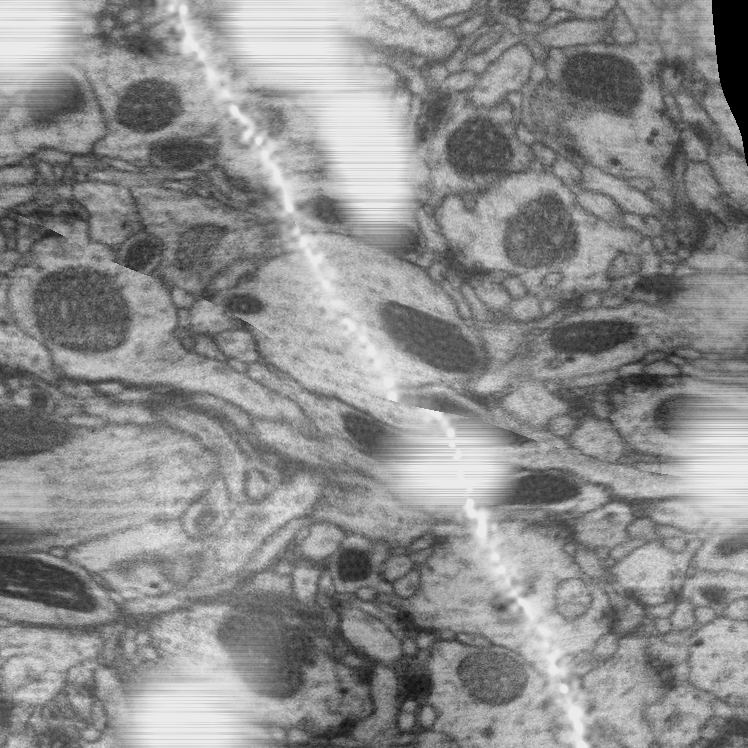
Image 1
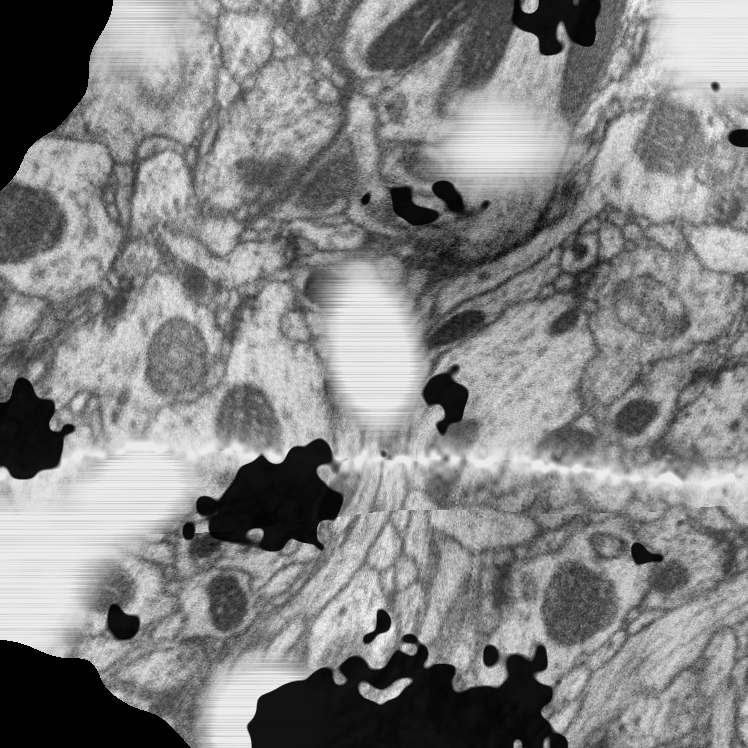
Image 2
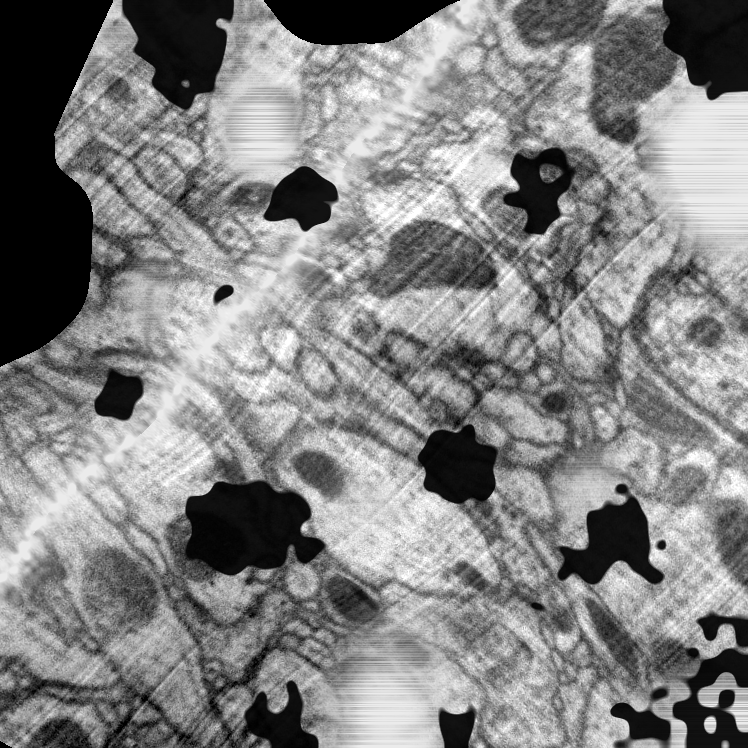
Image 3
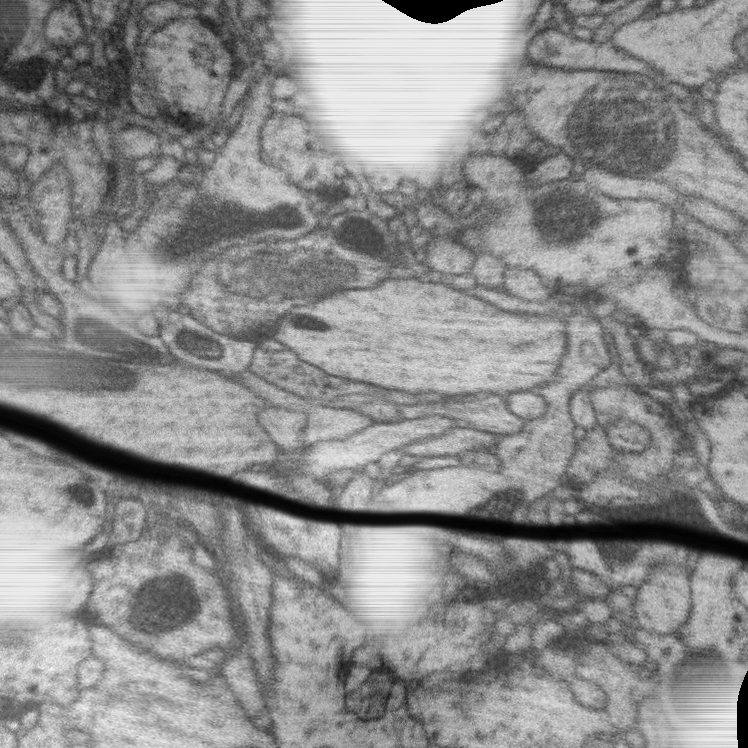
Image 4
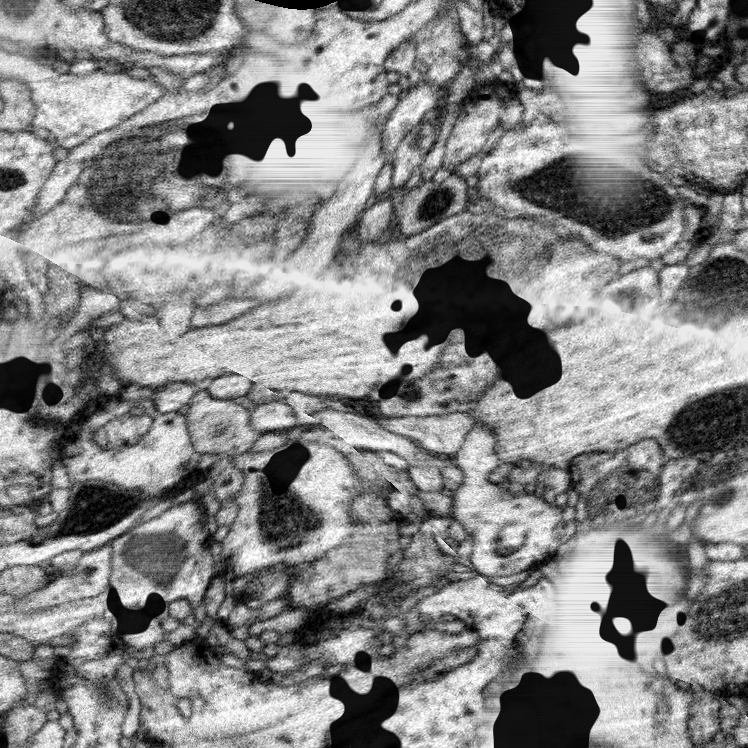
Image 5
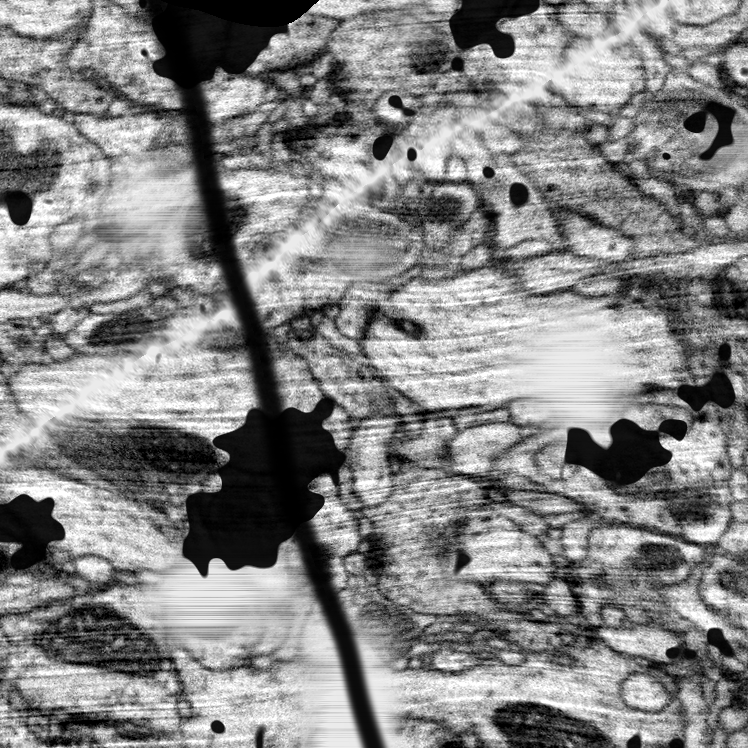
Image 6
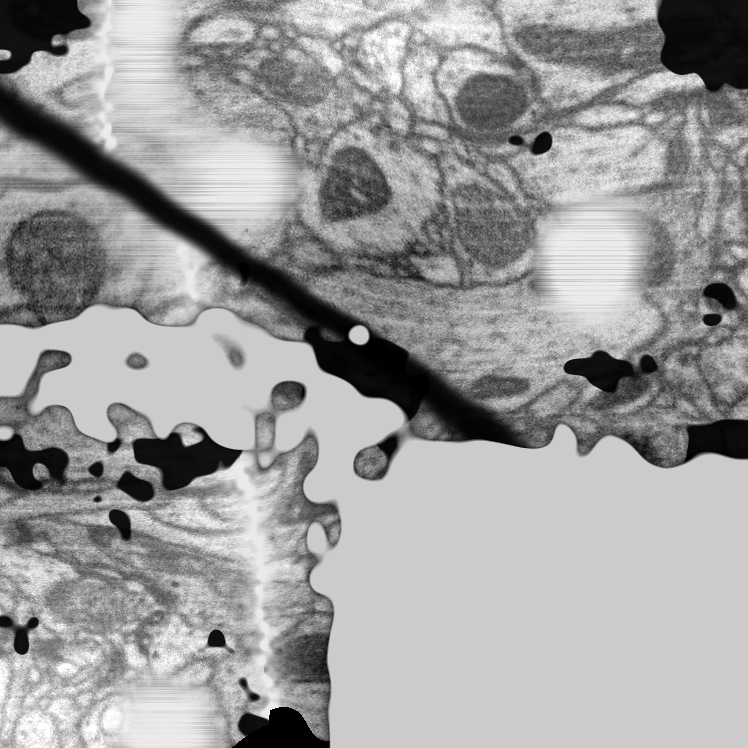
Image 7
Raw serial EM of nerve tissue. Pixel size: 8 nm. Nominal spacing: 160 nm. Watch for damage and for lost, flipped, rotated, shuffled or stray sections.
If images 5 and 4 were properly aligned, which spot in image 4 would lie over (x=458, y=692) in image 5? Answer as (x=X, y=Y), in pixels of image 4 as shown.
(x=358, y=747)

